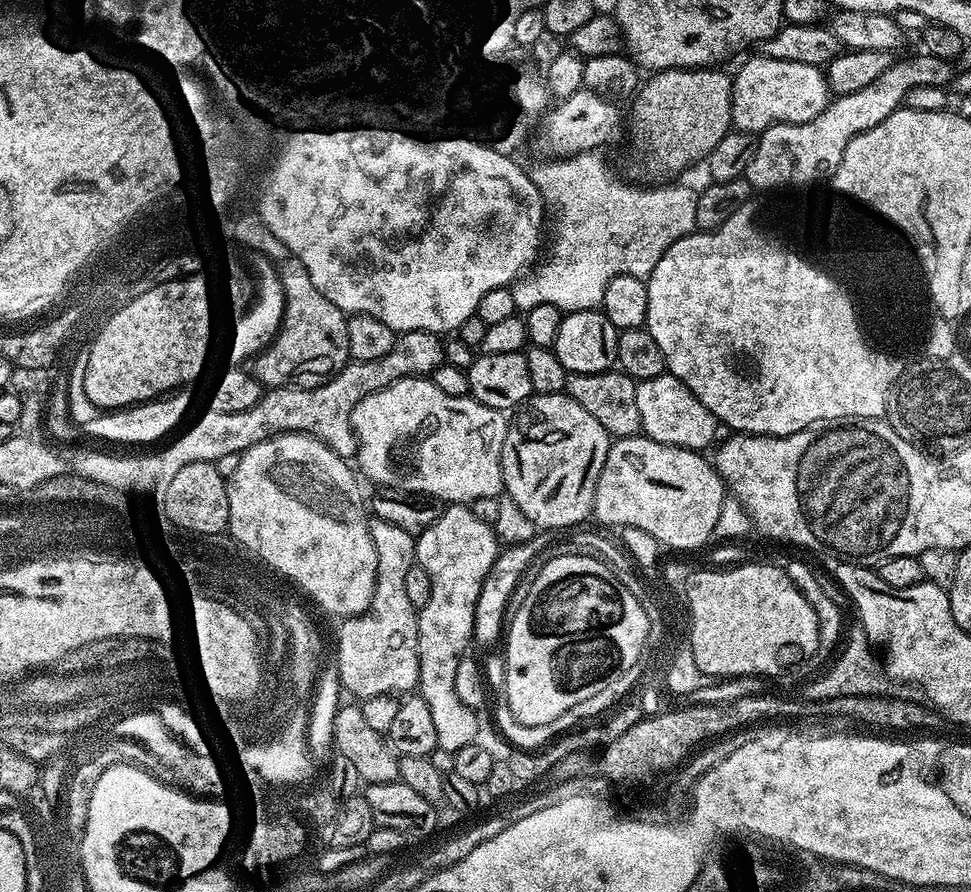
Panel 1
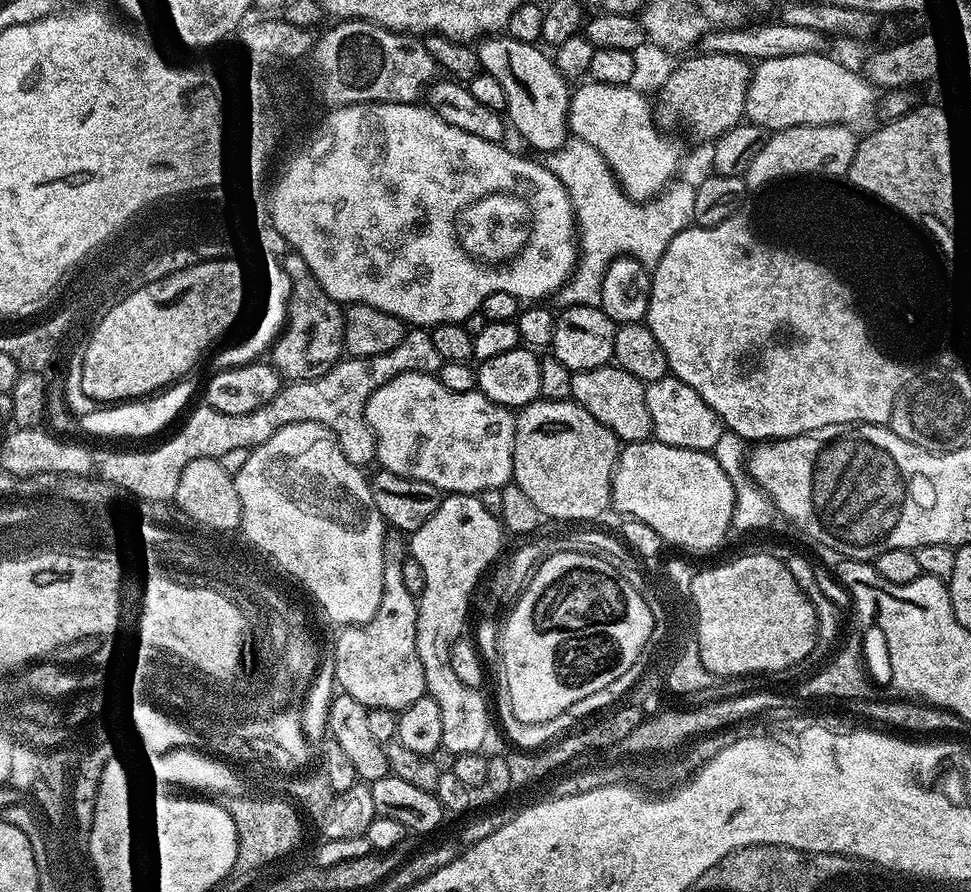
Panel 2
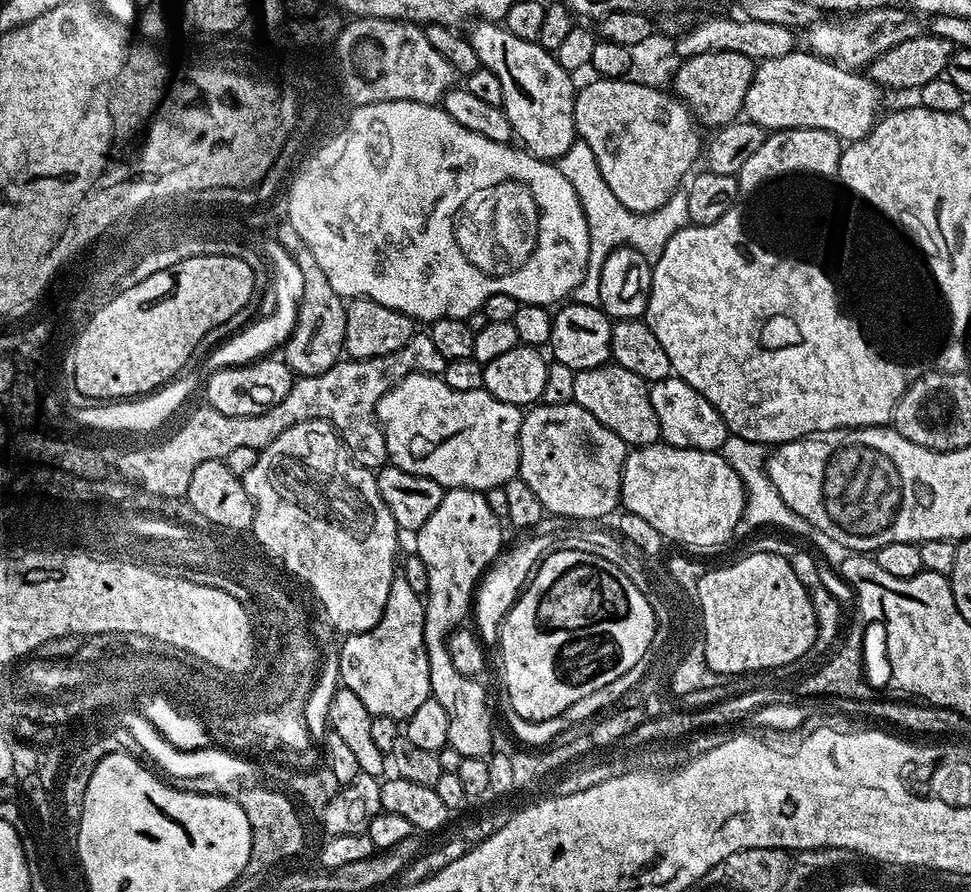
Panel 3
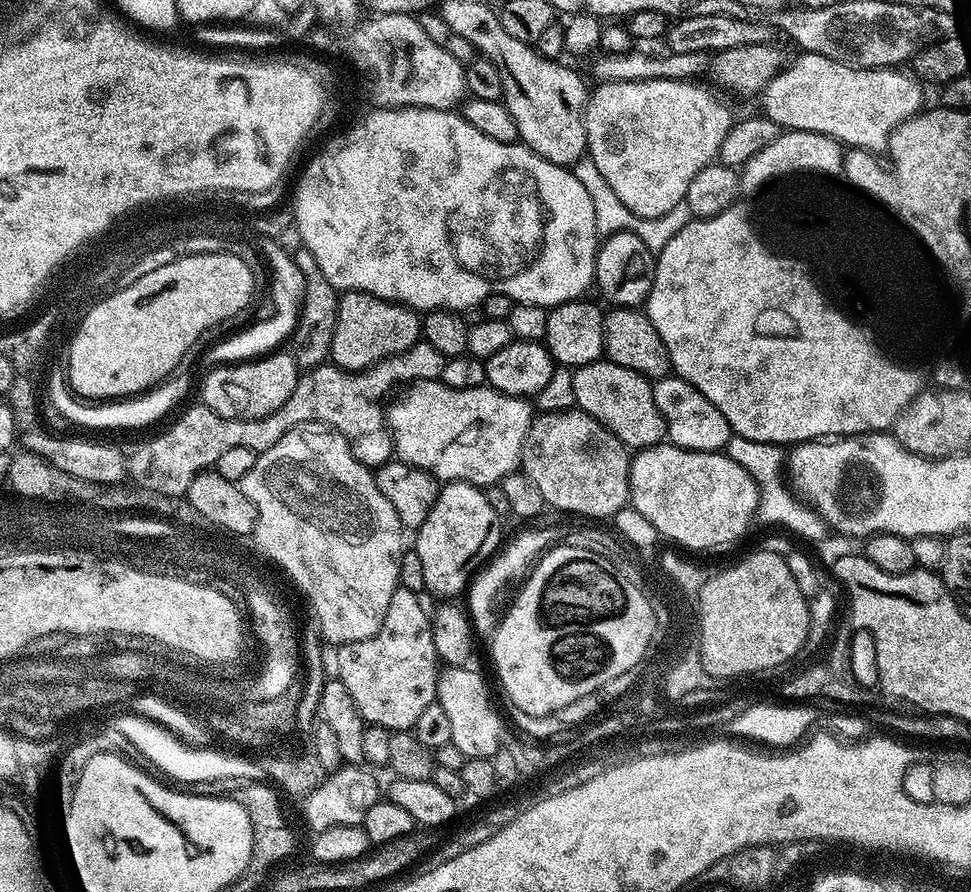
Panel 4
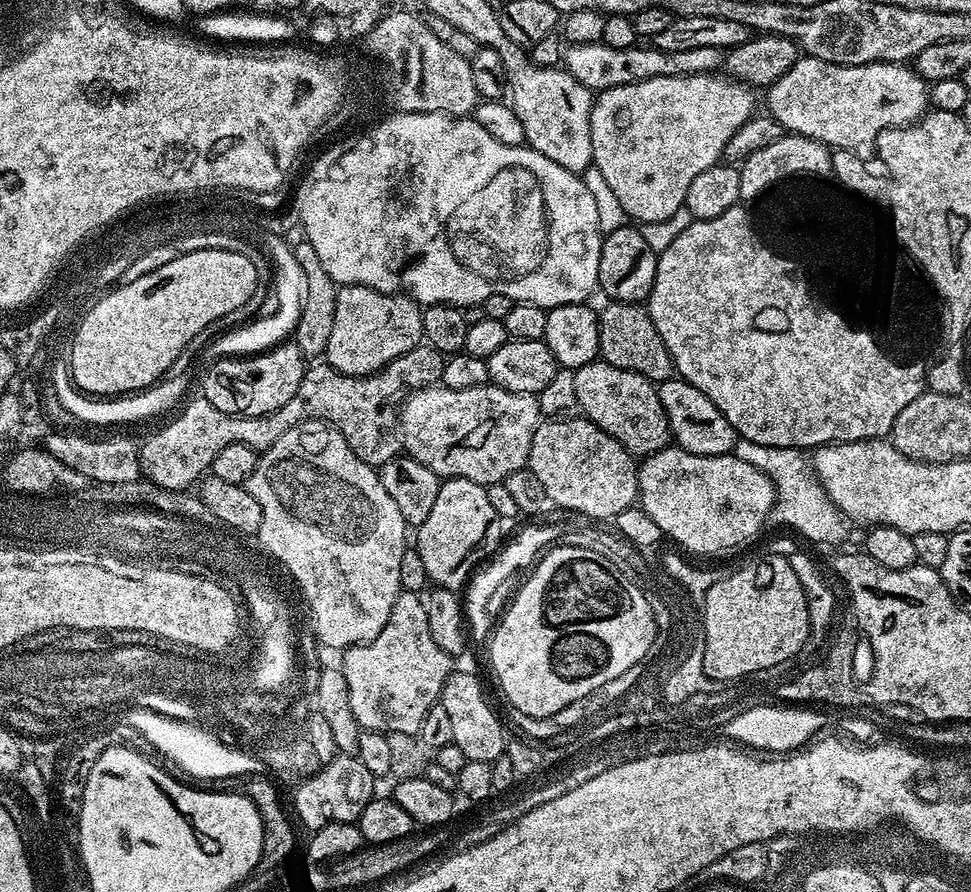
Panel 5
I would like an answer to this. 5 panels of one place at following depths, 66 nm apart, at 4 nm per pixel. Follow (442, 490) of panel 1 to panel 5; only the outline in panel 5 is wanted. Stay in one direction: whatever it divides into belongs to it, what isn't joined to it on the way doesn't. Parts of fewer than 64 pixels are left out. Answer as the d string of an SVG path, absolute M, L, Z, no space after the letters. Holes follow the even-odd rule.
M489 382L480 388L461 392L443 386L421 388L413 391L408 398L400 408L400 424L398 423L403 451L422 462L422 466L433 468L440 477L465 476L467 480L487 486L503 482L508 475L527 465L534 430L542 423L536 396L508 392Z

